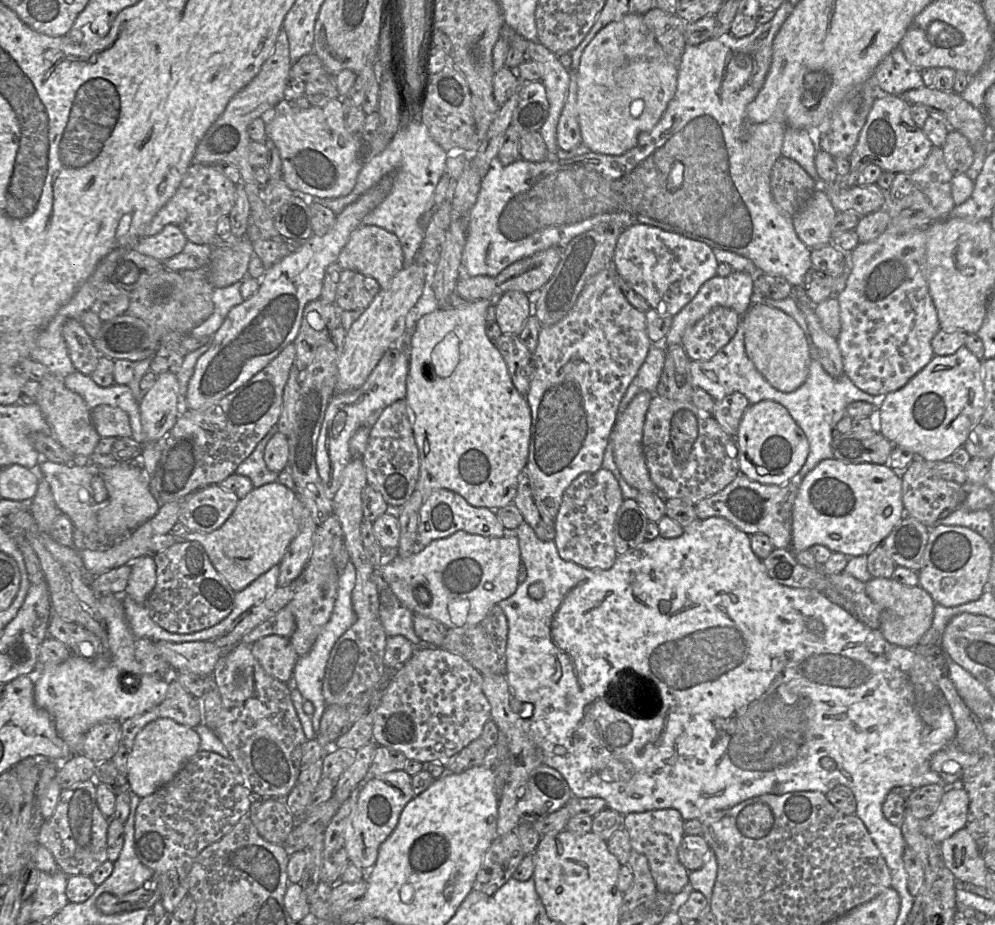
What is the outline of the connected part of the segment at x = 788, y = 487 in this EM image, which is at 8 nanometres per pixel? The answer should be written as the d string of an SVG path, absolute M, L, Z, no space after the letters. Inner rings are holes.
M739 473L724 489L700 500L694 506L700 519L722 517L750 536L758 533L765 534L774 548L790 549L792 511L798 488L799 482L795 479L782 485L762 484Z

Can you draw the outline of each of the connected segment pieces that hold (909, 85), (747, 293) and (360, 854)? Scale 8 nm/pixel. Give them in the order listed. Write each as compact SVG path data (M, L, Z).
M900 47L893 49L878 64L874 78L876 84L891 95L926 86L921 71L906 59Z
M732 271L726 277L713 276L700 287L693 299L672 317L671 327L664 339L664 345L667 347L672 344L681 344L686 329L703 318L716 306L732 308L739 315L743 316L751 306L752 293L753 278L746 272Z
M394 770L373 777L361 787L345 838L350 863L366 872L373 867L379 846L393 832L402 810L414 796L411 776L405 770Z

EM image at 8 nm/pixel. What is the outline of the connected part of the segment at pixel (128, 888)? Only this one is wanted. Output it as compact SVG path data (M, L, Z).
M129 789L130 813L124 824L124 844L119 858L114 862L112 874L95 889L91 897L99 897L108 892L124 895L141 888L145 882L152 880L154 872L144 866L138 859L134 845L134 827L136 809L141 798Z

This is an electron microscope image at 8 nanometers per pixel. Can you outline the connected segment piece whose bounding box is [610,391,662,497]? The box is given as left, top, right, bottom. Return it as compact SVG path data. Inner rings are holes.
M642 391L632 399L627 408L618 414L610 435L610 440L613 443L615 463L625 481L638 491L649 491L662 497L658 488L650 478L642 443L646 413L653 395L649 391Z

